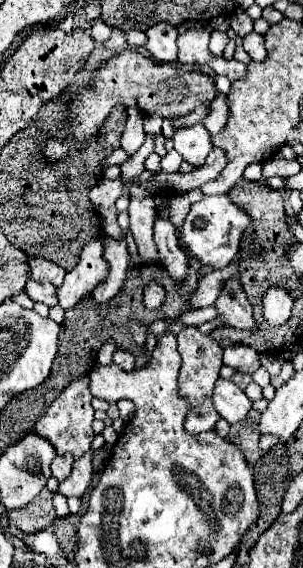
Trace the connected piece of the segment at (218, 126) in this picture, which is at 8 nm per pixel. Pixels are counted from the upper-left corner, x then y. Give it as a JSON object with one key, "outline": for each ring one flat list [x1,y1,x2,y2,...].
{"outline":[[219,93,219,95,213,99,213,103,211,103,209,113,207,113,207,117,203,119,203,125,205,125,205,129,207,129,211,135,215,135,215,133,219,133,219,131,225,127,227,119,229,119,229,101,227,101,227,95,225,95,225,93]]}

